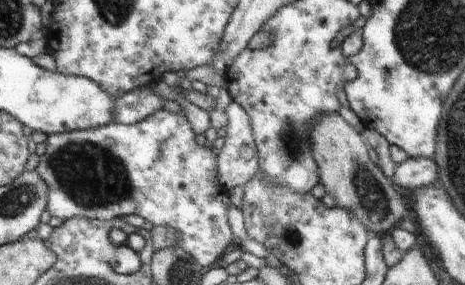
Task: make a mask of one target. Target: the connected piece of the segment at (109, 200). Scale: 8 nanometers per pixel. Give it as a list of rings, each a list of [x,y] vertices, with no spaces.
[[[158,110],[156,113],[149,115],[146,119],[135,124],[121,124],[112,121],[109,124],[89,129],[89,130],[72,130],[69,132],[50,134],[45,143],[46,151],[39,158],[38,166],[35,172],[40,174],[46,185],[49,187],[49,195],[47,201],[47,211],[49,217],[60,217],[60,219],[70,219],[73,217],[83,217],[93,220],[114,220],[115,218],[123,218],[126,215],[140,215],[146,221],[150,221],[154,226],[170,227],[179,233],[179,245],[185,249],[194,259],[206,269],[210,269],[217,265],[217,261],[230,250],[235,243],[234,236],[229,226],[228,208],[231,204],[229,190],[224,187],[218,179],[217,159],[212,153],[211,148],[200,147],[194,139],[194,132],[190,121],[182,114],[170,113],[168,110]]]

